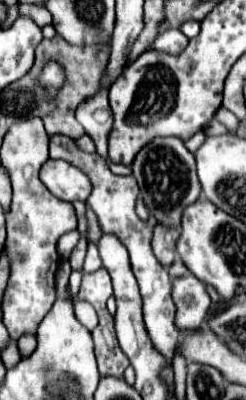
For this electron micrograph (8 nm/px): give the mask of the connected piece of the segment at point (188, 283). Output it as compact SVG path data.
M195 275L173 279L171 297L177 307L175 325L179 327L179 331L181 333L199 331L201 323L209 315L209 305L211 305L211 299L205 291L205 283L201 283Z

